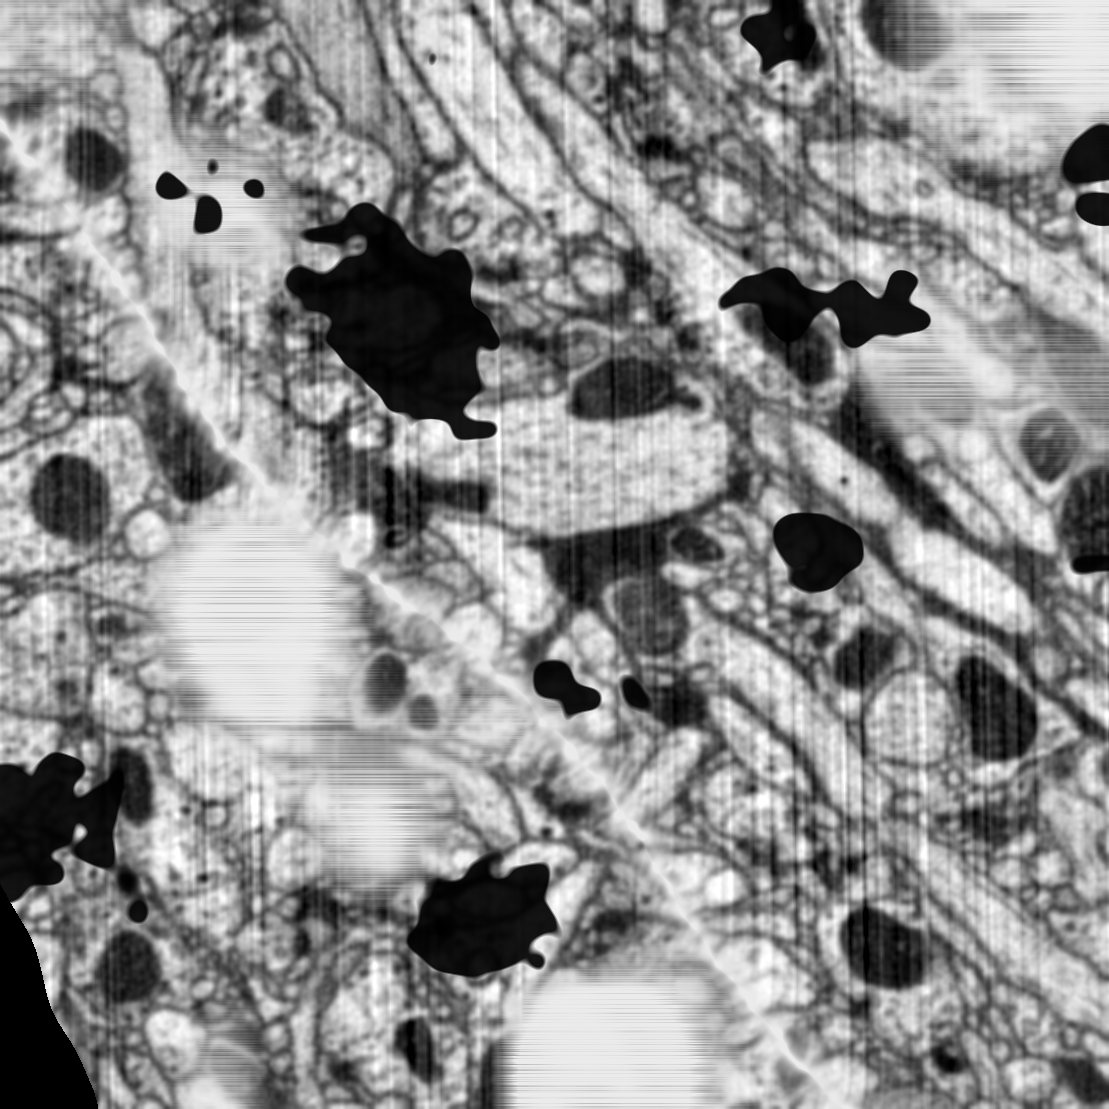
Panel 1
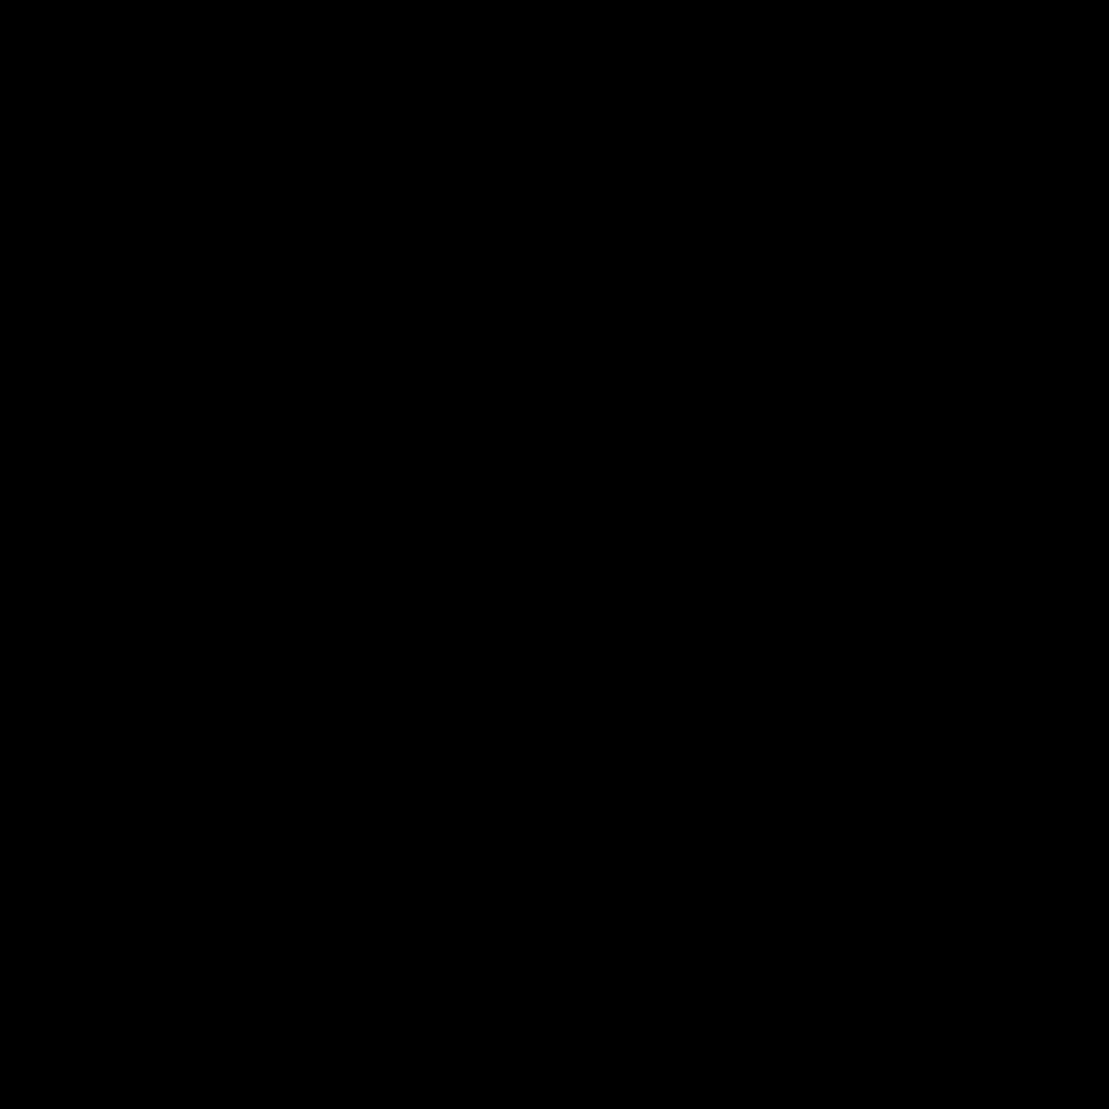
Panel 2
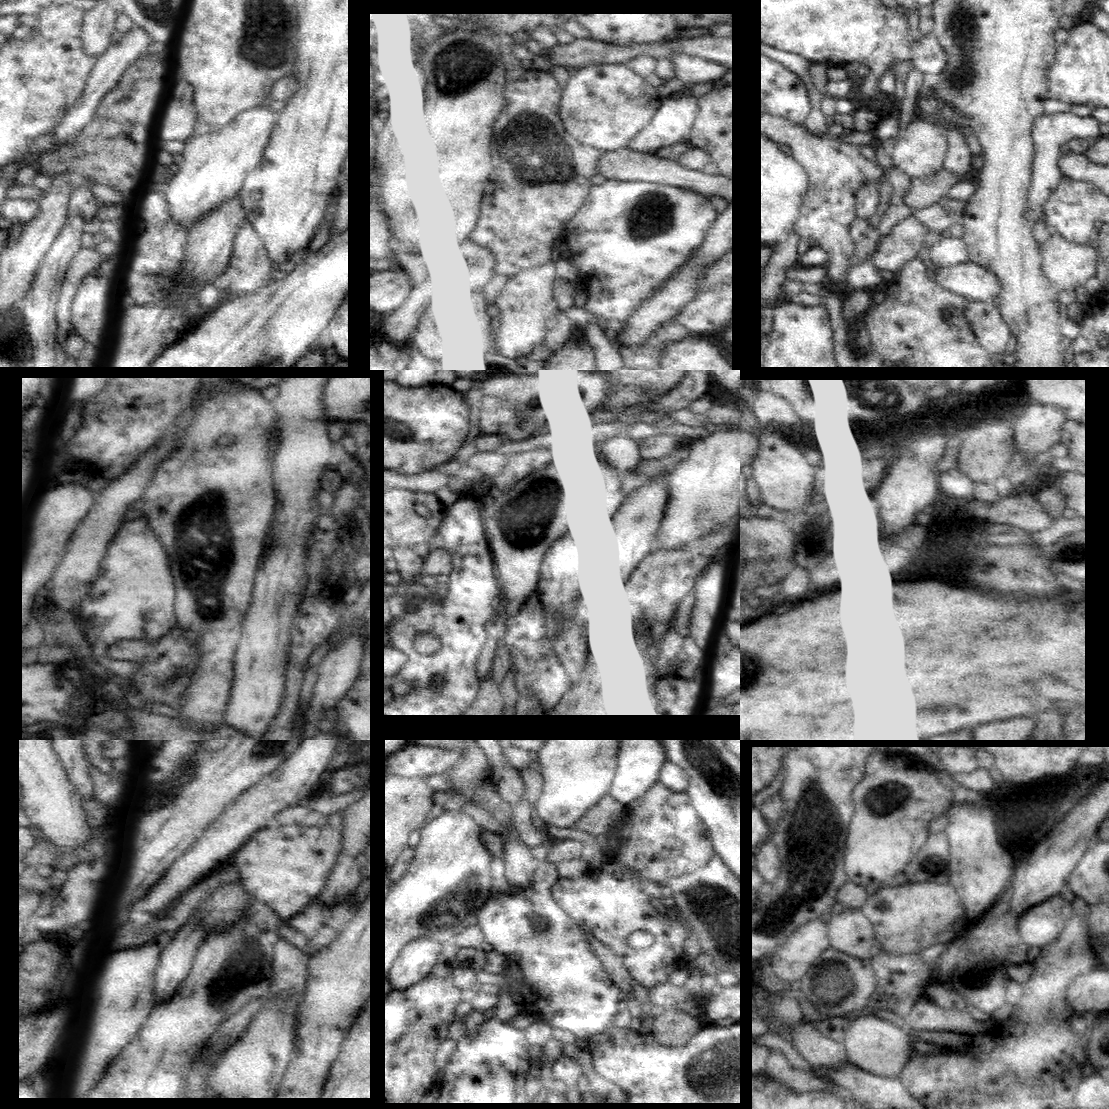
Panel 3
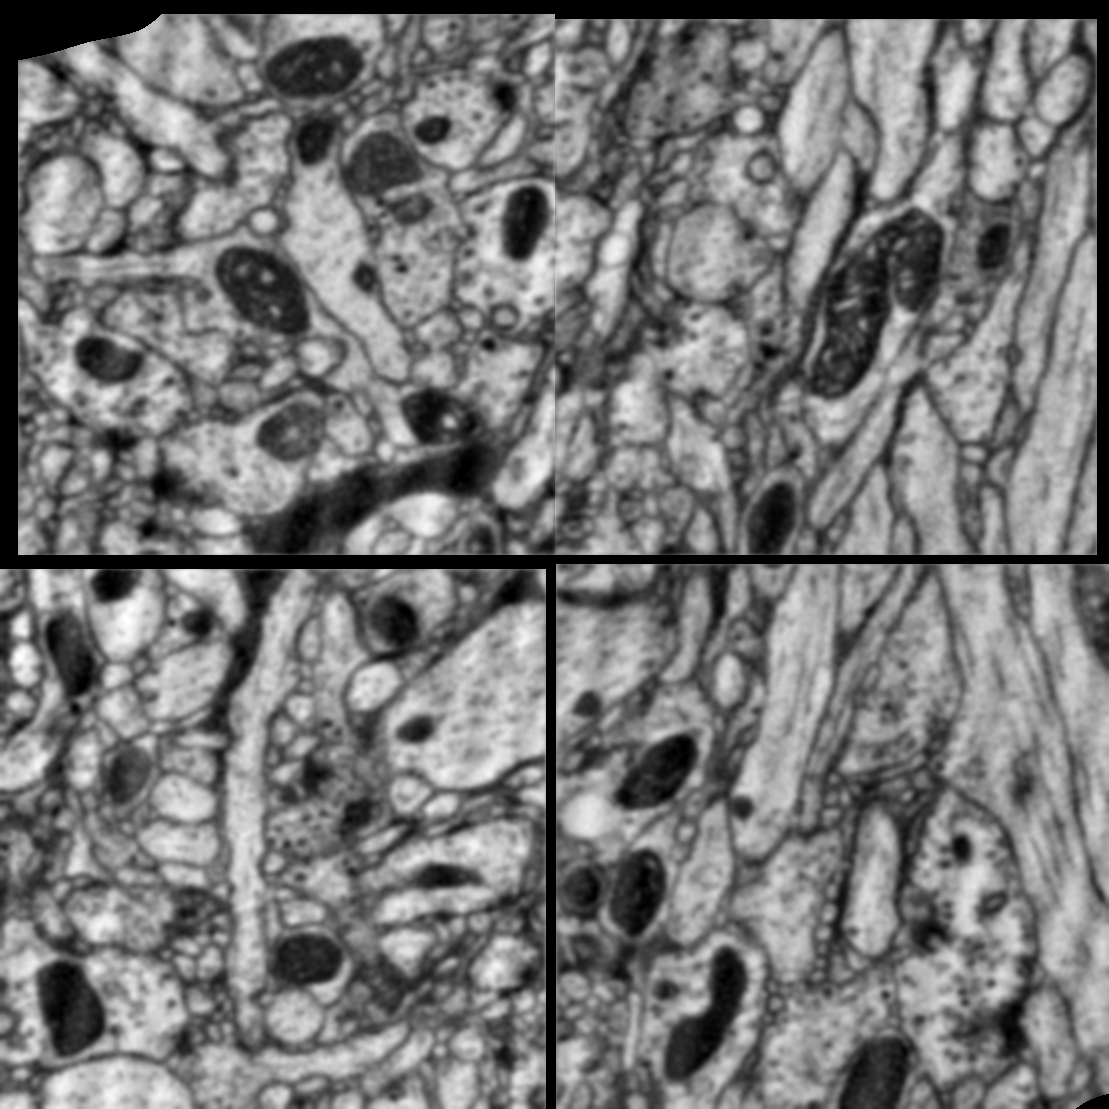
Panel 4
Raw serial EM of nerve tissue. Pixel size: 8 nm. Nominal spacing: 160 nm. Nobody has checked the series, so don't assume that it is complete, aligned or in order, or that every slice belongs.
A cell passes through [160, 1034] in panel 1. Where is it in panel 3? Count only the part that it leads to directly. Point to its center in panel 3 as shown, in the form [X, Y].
[413, 964]

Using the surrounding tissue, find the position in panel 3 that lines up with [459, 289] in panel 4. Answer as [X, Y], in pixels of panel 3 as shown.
[556, 267]

